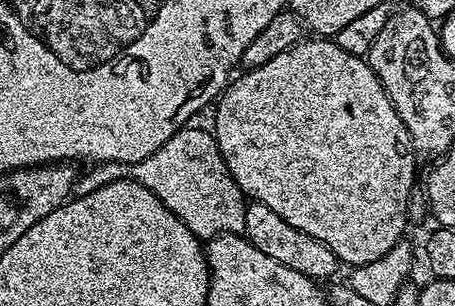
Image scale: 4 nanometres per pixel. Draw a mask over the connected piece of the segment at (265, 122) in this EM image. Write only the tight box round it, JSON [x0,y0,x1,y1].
[213,38,417,266]

